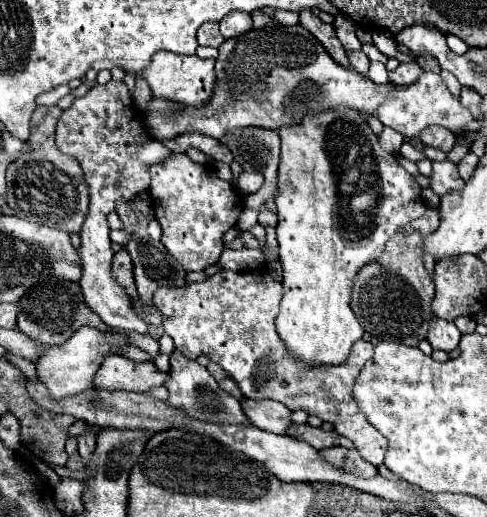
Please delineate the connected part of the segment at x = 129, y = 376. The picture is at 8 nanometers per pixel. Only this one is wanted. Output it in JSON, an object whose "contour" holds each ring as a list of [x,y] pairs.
{"contour":[[[107,354],[93,384],[99,390],[147,392],[153,386],[161,386],[165,380],[167,374],[159,372],[153,362],[133,362],[119,354]]]}

